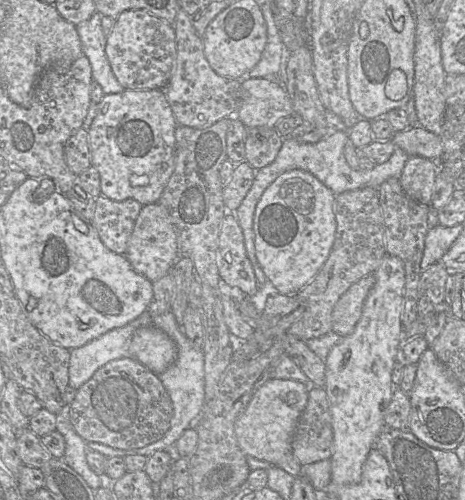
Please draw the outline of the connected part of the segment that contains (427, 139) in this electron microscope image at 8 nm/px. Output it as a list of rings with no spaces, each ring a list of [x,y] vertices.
[[[412,125],[404,131],[394,133],[391,140],[409,157],[433,159],[441,157],[443,152],[440,137],[420,125]]]

